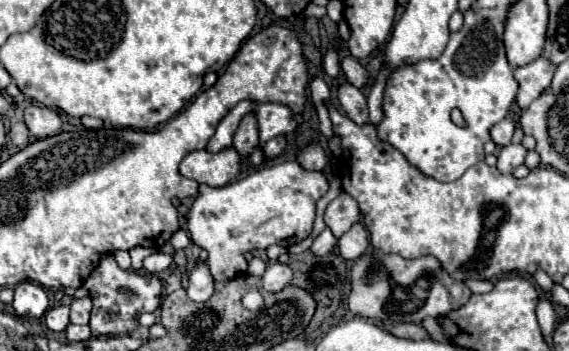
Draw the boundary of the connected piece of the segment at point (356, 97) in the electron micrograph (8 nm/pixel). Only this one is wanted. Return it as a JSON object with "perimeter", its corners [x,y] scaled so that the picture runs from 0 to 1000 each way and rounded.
{"perimeter":[[[606,236],[596,248],[596,293],[606,316],[606,328],[613,339],[620,339],[620,350],[627,356],[641,356],[649,345],[649,316],[645,316],[645,282],[641,271],[624,254],[620,242]]]}

